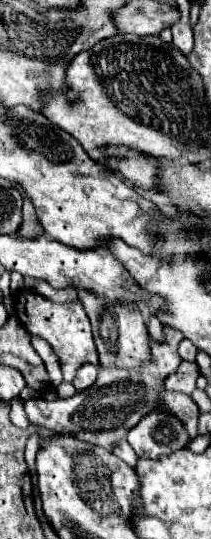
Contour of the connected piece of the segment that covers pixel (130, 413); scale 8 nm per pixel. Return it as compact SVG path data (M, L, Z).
M164 328L166 332L166 342L158 344L158 342L150 342L152 344L152 362L144 364L142 370L118 370L118 374L110 374L110 376L122 376L122 378L140 378L138 382L128 382L128 384L120 384L120 386L90 386L88 390L82 390L78 394L74 394L72 398L66 400L42 400L42 398L30 398L24 404L26 410L26 418L32 426L40 426L40 428L48 428L52 432L58 434L68 434L74 436L78 440L102 446L102 448L110 448L116 440L126 438L128 430L150 410L154 410L154 402L158 398L158 394L164 388L164 378L172 372L176 372L178 364L182 362L176 346L178 342L184 338L178 330L174 328Z

